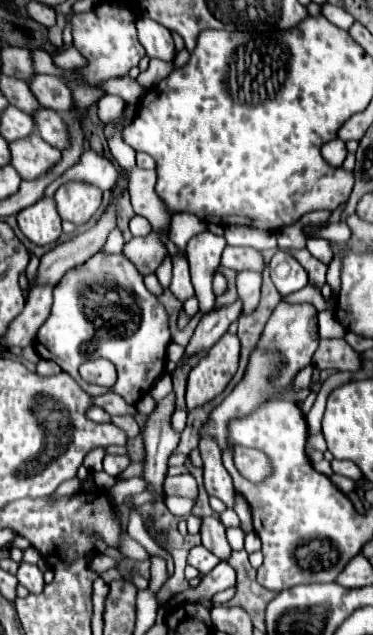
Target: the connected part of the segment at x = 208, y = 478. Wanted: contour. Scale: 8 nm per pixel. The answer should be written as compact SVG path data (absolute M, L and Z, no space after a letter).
M213 438L199 440L199 454L203 458L203 486L209 496L225 502L227 508L233 508L233 482L229 472L221 462L221 450Z

